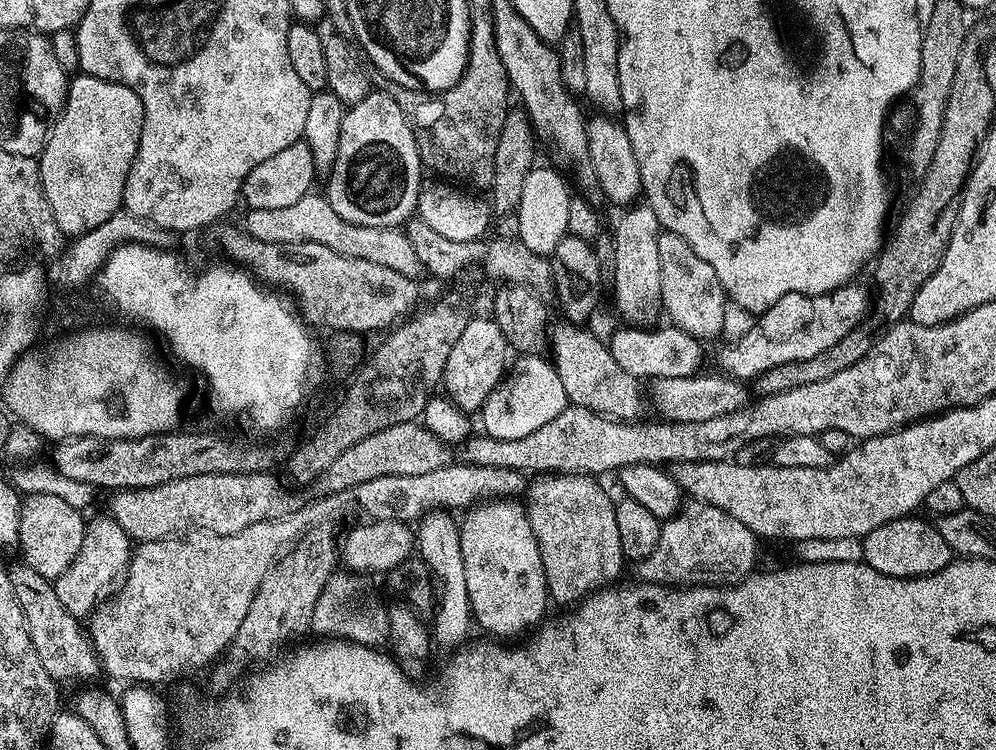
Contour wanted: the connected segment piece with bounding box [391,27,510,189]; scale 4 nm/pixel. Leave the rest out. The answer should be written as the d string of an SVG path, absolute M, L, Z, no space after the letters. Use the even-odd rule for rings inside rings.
M477 27L473 31L464 75L451 87L435 94L427 90L412 90L408 86L396 86L391 89L391 94L412 128L421 165L427 171L429 168L437 172L440 175L437 177L445 181L487 189L494 178L499 135L504 120L510 116L508 74L502 66L502 58L498 58L491 31L487 27Z

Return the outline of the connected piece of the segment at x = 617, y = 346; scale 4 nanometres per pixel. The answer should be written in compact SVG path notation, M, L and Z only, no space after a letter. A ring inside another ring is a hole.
M666 324L664 328L658 326L651 330L636 326L623 327L608 338L608 345L612 357L624 372L637 378L642 378L644 374L650 376L649 378L664 376L689 378L699 371L702 346L695 336L672 324ZM646 342L652 342L648 346L648 351L646 351Z

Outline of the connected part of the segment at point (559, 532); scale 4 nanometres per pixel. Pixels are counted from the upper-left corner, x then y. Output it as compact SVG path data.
M576 470L563 474L540 474L526 488L526 511L534 538L542 558L544 573L548 579L548 590L553 597L576 596L580 598L589 590L608 586L626 565L626 556L620 550L620 522L618 512L612 509L612 500L600 489L599 479Z

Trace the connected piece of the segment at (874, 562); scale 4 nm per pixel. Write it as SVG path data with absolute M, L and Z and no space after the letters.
M909 514L899 520L892 520L863 537L863 559L871 568L887 576L926 576L950 563L949 553L939 531L933 525L931 528L926 521L916 518Z

